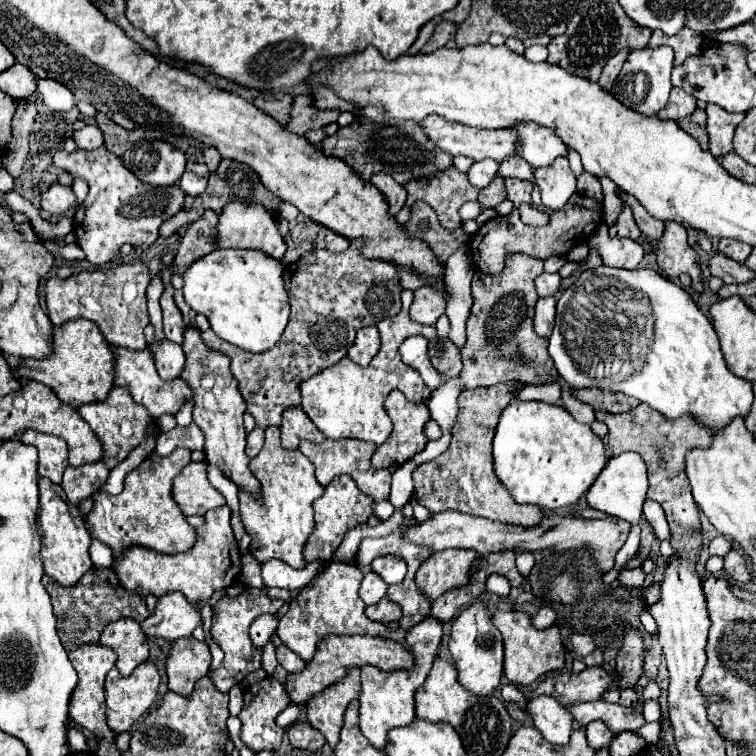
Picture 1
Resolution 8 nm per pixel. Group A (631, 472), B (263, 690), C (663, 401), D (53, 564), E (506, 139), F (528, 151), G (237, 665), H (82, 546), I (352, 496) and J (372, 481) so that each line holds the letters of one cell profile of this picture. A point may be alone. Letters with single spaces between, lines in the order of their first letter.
A
B
C
D H
E
F
G
I
J

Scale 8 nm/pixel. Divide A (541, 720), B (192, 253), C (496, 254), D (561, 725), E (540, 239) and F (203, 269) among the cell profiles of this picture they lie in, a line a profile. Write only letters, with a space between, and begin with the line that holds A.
A D
B
C E
F

